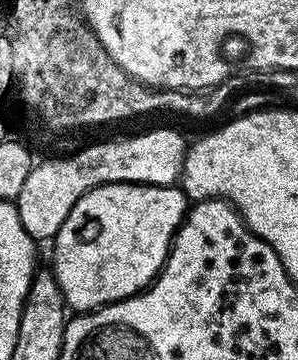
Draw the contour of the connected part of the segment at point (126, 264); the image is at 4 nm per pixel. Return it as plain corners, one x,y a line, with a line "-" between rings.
123,181
113,185
100,185
97,189
92,189
86,195
82,195
82,199
78,199
78,203
74,203
74,211
70,211
70,215
66,215
66,223
62,223
62,227
54,239
54,246
56,245
54,272
58,287
64,296
65,306
69,310
76,309
72,311
75,311
77,314
91,313
93,309
101,309
104,305
113,305
122,299
133,297
134,294
147,289
156,280
161,269
168,264
168,253
172,249
172,238
176,236
177,229
184,222
184,215
189,208
189,198
186,196
183,188
176,185
132,185
129,181

